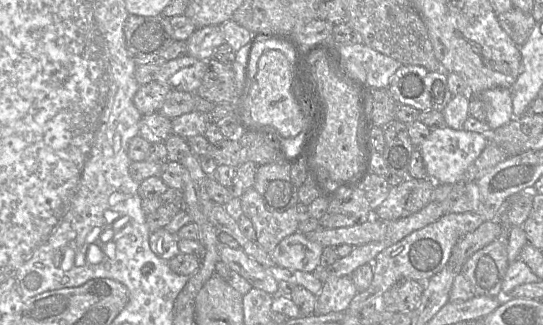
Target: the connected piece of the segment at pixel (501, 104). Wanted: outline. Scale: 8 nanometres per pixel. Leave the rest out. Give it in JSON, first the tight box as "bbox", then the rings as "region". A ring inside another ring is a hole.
{"bbox":[470,87,513,130],"region":[[[496,87],[484,90],[479,95],[470,95],[470,96],[479,96],[479,98],[484,102],[487,114],[486,122],[491,130],[496,130],[504,126],[513,118],[511,89]]]}

